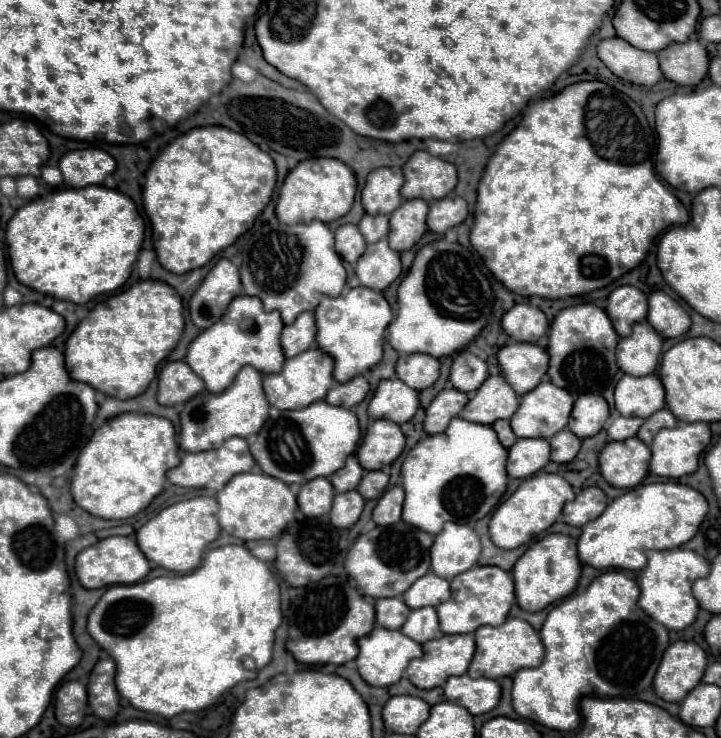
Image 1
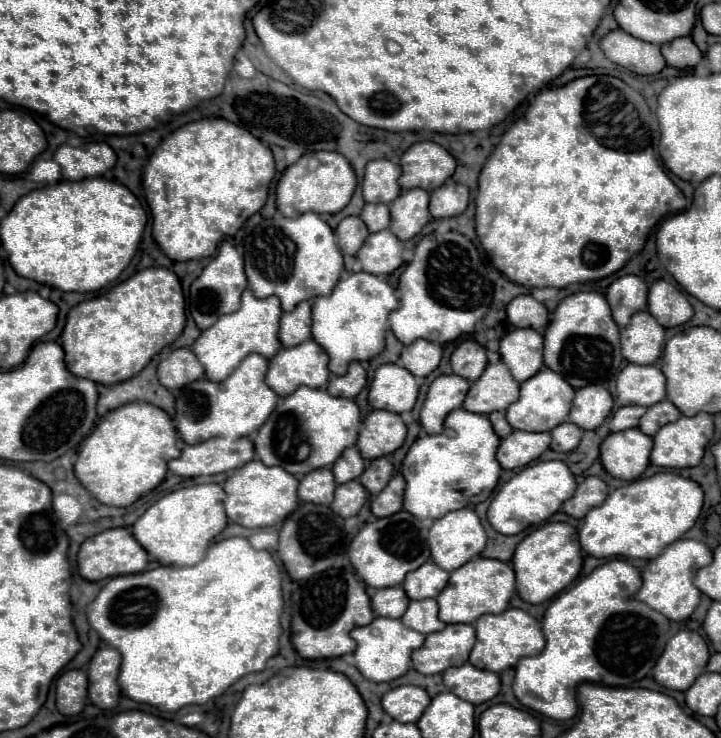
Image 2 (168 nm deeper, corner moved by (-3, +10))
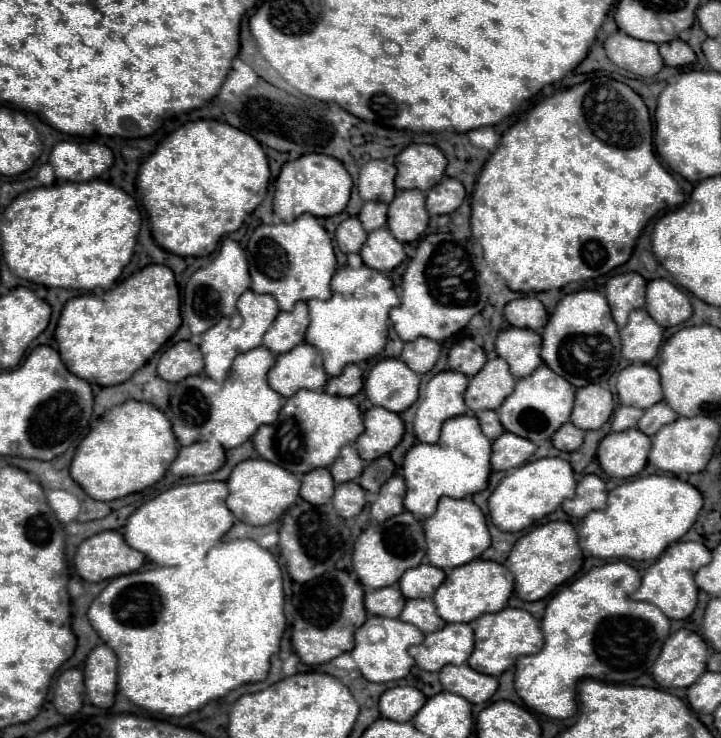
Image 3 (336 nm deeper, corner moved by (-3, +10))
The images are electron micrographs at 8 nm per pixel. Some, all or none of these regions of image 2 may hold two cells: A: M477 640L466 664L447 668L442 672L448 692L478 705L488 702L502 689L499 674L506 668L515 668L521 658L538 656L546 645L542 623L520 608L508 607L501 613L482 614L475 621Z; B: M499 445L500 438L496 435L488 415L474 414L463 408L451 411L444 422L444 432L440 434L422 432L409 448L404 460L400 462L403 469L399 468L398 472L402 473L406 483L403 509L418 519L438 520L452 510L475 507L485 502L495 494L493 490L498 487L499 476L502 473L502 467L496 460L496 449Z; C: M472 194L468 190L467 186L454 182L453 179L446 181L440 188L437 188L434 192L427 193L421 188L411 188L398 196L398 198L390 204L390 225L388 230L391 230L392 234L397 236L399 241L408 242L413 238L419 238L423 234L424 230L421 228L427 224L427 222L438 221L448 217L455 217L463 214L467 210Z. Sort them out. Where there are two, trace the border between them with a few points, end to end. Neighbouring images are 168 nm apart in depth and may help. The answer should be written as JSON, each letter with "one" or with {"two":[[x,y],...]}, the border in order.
{"A":{"two":[[468,660],[477,667],[489,669],[498,674]]},"B":"one","C":{"two":[[430,193],[428,212],[433,220]]}}

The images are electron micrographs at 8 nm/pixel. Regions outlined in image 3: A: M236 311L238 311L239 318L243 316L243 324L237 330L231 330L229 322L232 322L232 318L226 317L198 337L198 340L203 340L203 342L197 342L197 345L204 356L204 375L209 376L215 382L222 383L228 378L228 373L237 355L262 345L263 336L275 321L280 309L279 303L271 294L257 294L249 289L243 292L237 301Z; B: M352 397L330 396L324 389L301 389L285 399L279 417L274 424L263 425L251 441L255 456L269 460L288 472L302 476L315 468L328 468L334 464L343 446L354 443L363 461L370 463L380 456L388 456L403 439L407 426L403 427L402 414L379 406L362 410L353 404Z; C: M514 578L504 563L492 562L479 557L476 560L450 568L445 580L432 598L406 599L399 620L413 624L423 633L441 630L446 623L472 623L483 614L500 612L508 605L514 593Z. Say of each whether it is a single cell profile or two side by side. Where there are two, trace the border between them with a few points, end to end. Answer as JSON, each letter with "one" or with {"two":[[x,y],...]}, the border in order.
{"A":"one","B":{"two":[[363,410],[361,415],[363,429],[355,442]]},"C":{"two":[[432,598],[435,611],[445,623]]}}

